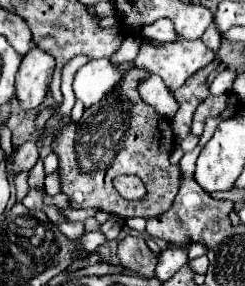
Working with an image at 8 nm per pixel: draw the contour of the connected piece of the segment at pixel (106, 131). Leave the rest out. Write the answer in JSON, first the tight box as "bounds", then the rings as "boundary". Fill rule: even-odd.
{"bounds":[44,67,181,219],"boundary":[[[131,67],[123,73],[121,87],[117,87],[117,91],[111,91],[101,103],[97,103],[97,107],[85,109],[79,121],[71,121],[59,129],[51,143],[51,151],[59,157],[59,179],[61,191],[65,194],[60,192],[53,197],[44,195],[46,205],[63,209],[99,209],[123,219],[151,219],[171,207],[179,191],[181,167],[169,161],[175,147],[171,121],[147,105],[137,91],[139,83],[147,77],[149,71]],[[117,175],[137,175],[147,189],[145,197],[137,201],[123,199],[113,187],[113,179]]]}

